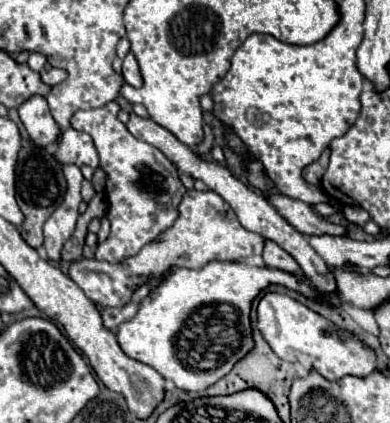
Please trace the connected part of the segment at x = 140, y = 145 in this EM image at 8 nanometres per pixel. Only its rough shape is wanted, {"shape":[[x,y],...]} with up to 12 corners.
{"shape":[[108,102],[70,126],[106,172],[110,234],[96,260],[122,262],[178,218],[176,166],[134,138]]}

